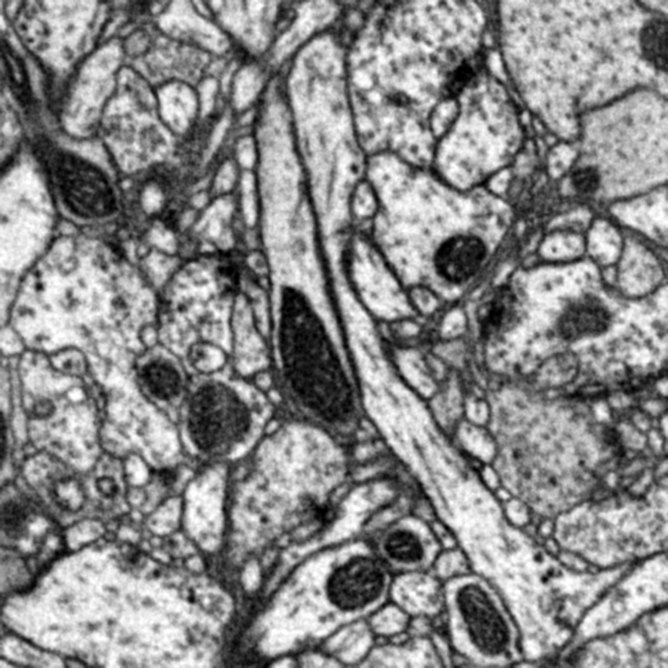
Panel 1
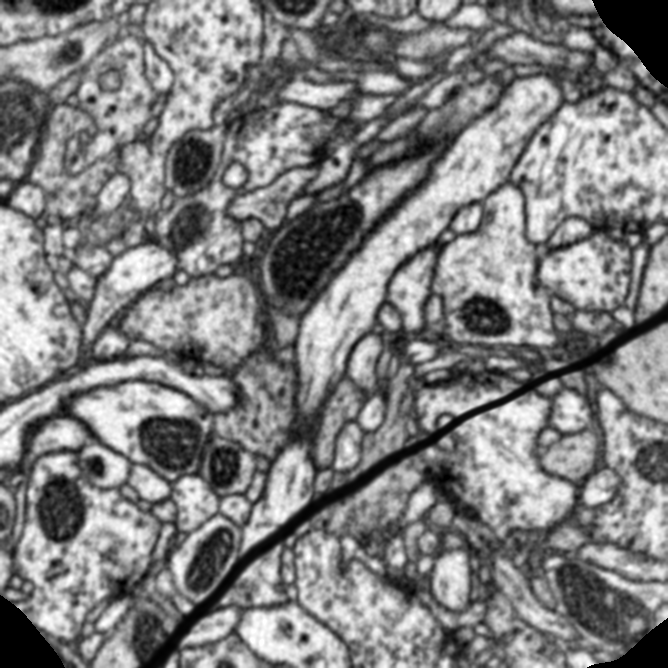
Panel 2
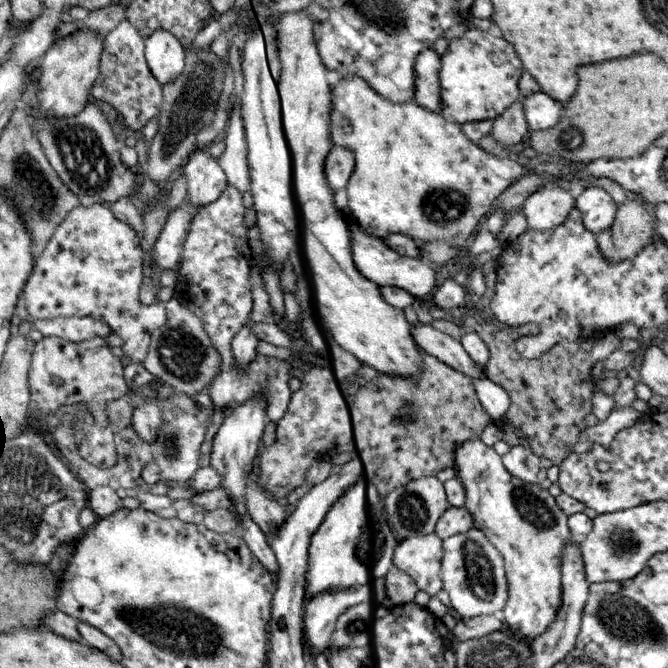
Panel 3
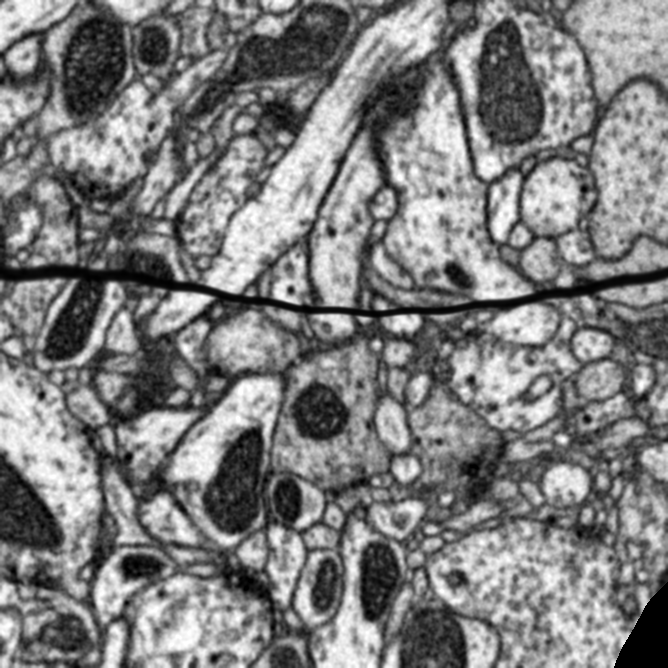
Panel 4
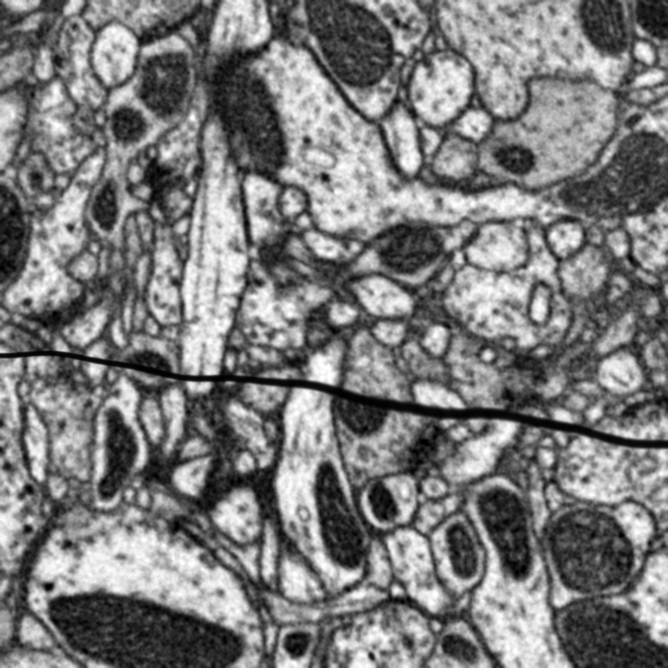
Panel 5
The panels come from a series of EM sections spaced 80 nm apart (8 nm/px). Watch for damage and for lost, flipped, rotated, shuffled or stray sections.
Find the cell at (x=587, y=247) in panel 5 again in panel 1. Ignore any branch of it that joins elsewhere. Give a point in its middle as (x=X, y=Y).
(x=638, y=270)

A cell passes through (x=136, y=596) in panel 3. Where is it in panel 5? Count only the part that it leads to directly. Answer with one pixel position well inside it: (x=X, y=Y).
(x=149, y=611)

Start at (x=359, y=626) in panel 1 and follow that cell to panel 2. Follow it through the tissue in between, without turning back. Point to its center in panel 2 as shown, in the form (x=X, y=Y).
(x=102, y=467)

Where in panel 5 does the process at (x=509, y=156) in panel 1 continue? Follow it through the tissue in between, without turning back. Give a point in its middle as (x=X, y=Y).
(x=441, y=85)

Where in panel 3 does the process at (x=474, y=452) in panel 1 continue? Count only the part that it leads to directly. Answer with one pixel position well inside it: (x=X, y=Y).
(x=494, y=401)

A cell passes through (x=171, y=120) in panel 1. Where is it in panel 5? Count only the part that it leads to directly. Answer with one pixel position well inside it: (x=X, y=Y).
(x=114, y=51)

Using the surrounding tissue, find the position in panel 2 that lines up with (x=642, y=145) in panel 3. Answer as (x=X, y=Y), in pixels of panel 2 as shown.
(x=644, y=415)

